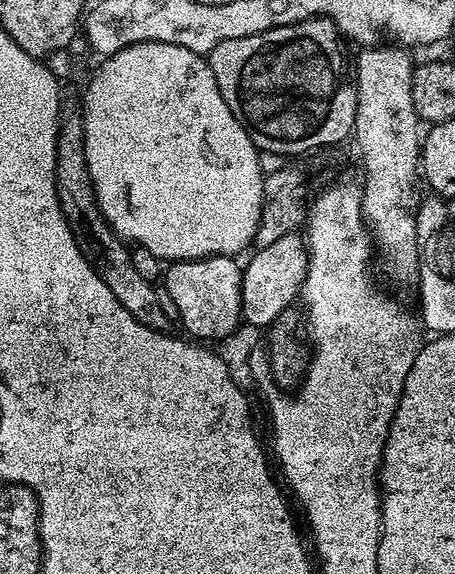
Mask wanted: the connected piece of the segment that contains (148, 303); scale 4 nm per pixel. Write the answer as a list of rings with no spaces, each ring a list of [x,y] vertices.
[[[67,95],[60,99],[59,129],[55,141],[57,142],[57,154],[54,157],[57,198],[85,262],[93,266],[101,282],[105,282],[105,286],[113,290],[113,298],[117,298],[117,302],[121,302],[121,306],[125,306],[125,310],[129,310],[129,314],[133,314],[137,322],[149,326],[154,332],[170,333],[172,317],[161,296],[159,301],[159,296],[155,293],[156,285],[140,277],[136,267],[133,266],[128,245],[115,235],[115,231],[107,225],[107,219],[99,212],[99,204],[95,201],[95,188],[91,185],[91,175],[85,162],[85,130],[78,99],[75,101],[73,97]]]

